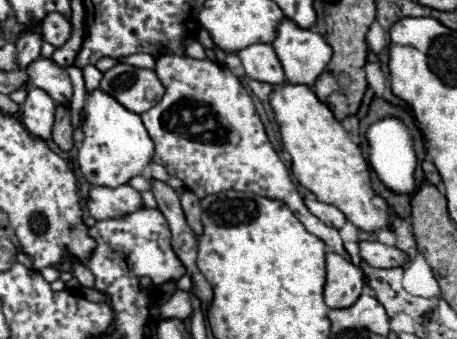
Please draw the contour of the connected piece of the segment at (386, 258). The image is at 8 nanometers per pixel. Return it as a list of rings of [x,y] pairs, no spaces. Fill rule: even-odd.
[[[359,242],[359,246],[361,258],[373,268],[397,268],[409,262],[409,256],[395,246],[385,246],[381,242]]]

